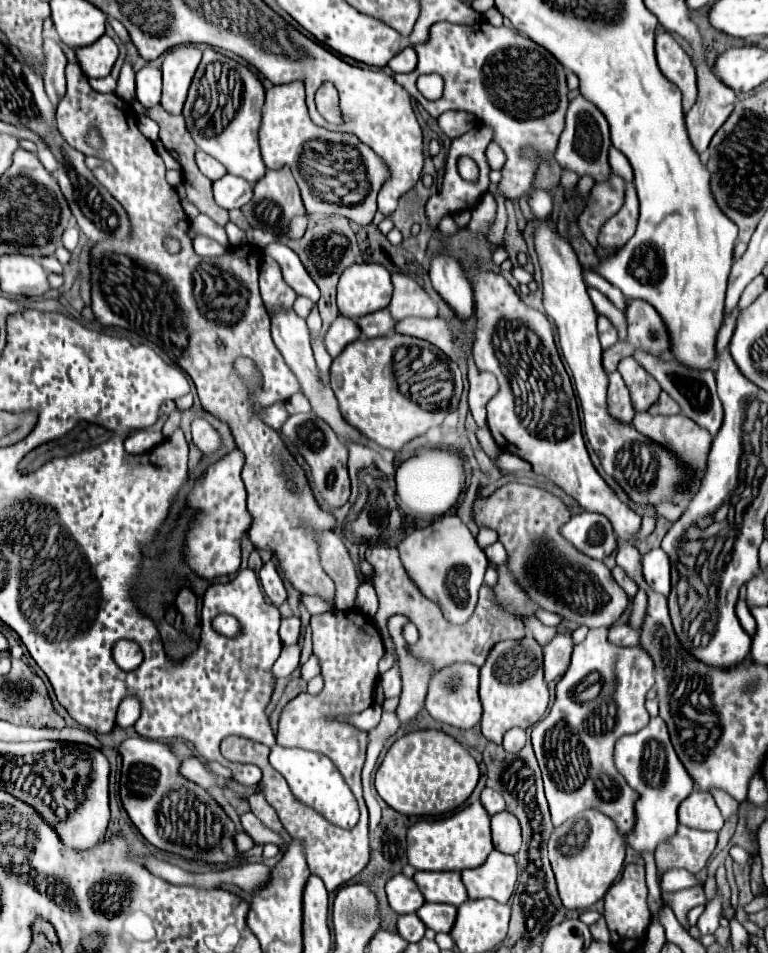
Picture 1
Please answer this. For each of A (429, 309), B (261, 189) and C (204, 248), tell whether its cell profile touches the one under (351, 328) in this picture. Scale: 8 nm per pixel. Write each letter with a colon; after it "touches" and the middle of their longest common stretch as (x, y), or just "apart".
A: apart
B: apart
C: apart

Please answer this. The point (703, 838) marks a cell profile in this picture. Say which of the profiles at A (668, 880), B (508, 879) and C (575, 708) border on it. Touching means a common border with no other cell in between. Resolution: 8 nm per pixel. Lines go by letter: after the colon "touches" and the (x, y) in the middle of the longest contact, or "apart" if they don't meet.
A: touches (679, 868)
B: apart
C: apart

